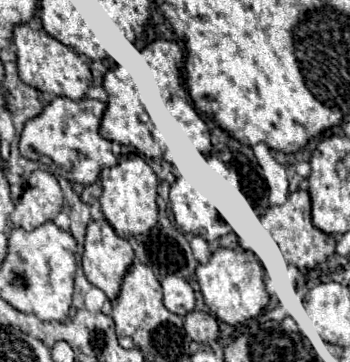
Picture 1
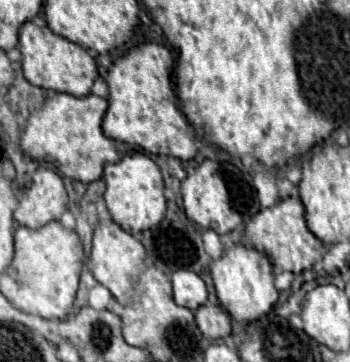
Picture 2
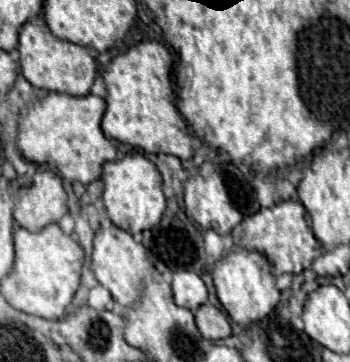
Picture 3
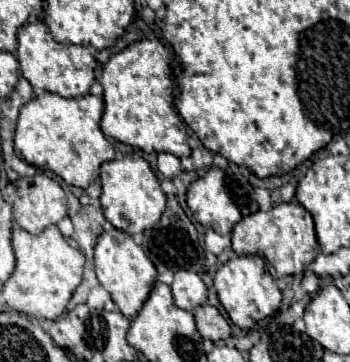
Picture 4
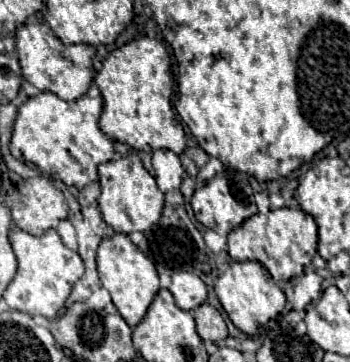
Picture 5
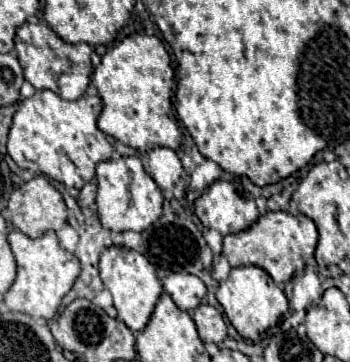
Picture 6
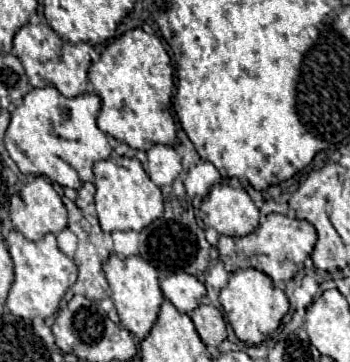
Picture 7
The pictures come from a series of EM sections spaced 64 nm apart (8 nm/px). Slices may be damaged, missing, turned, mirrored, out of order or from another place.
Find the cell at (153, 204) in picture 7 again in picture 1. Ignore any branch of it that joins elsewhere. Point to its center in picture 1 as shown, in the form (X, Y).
(130, 190)

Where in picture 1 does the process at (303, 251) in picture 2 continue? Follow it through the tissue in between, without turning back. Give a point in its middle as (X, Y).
(298, 243)

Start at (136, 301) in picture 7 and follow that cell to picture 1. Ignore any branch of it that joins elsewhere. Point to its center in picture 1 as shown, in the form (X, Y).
(107, 257)

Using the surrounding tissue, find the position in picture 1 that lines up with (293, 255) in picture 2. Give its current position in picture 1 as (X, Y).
(299, 252)

